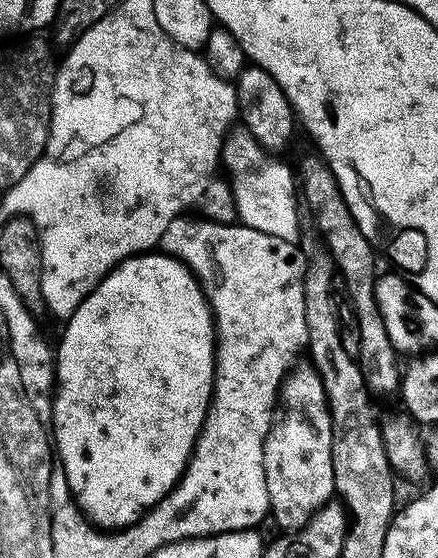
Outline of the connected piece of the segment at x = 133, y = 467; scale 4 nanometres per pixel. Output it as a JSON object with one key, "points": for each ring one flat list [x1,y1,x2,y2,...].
{"points":[[143,253,122,260,89,297,74,311,65,324,62,344,56,347,56,394,53,396,54,417,52,420,52,439,56,444,56,455,60,460,60,471,68,485,71,496,79,511,106,533,125,529,138,522,150,508,155,507,165,495,175,487,186,471,186,465,198,444,198,435,206,415,210,411,210,398,214,395,214,376,216,374,216,332,214,313,198,279,179,259,165,253]]}

